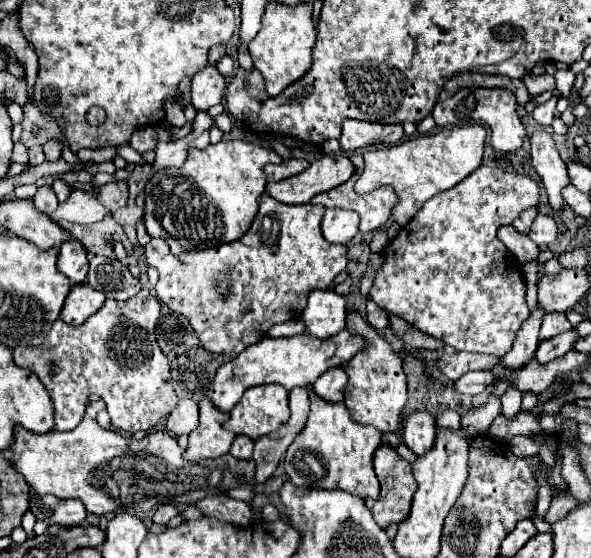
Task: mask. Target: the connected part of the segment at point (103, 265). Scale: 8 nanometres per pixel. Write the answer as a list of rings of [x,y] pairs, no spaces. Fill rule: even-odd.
[[[92,256],[88,280],[92,288],[102,290],[106,298],[130,300],[140,292],[140,282],[130,274],[130,270],[118,260],[108,260],[106,256]]]

